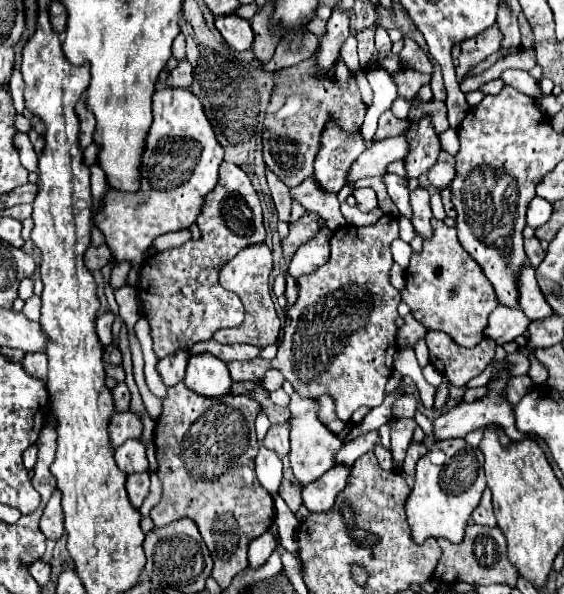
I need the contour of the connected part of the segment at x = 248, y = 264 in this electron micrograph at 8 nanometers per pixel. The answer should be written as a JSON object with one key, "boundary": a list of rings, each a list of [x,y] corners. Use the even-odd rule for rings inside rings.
{"boundary":[[[265,243],[261,245],[251,245],[247,249],[241,249],[241,253],[237,253],[237,257],[233,257],[221,271],[221,285],[233,293],[237,293],[245,305],[245,321],[235,327],[235,329],[223,329],[217,331],[213,335],[215,341],[231,345],[231,343],[249,343],[249,345],[257,345],[257,347],[267,347],[271,343],[277,341],[279,331],[281,331],[281,319],[277,317],[275,311],[275,303],[271,299],[271,291],[269,291],[269,273],[273,267],[273,259],[271,259],[271,251]]]}

